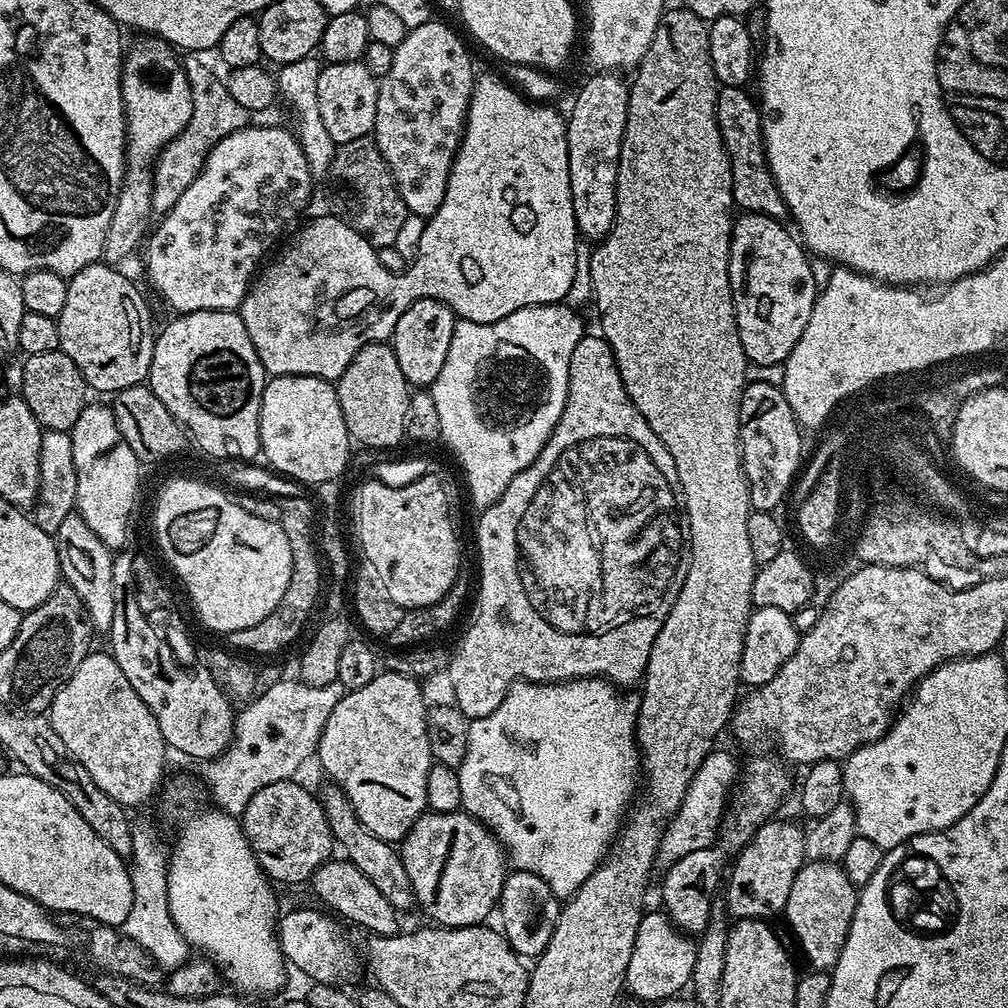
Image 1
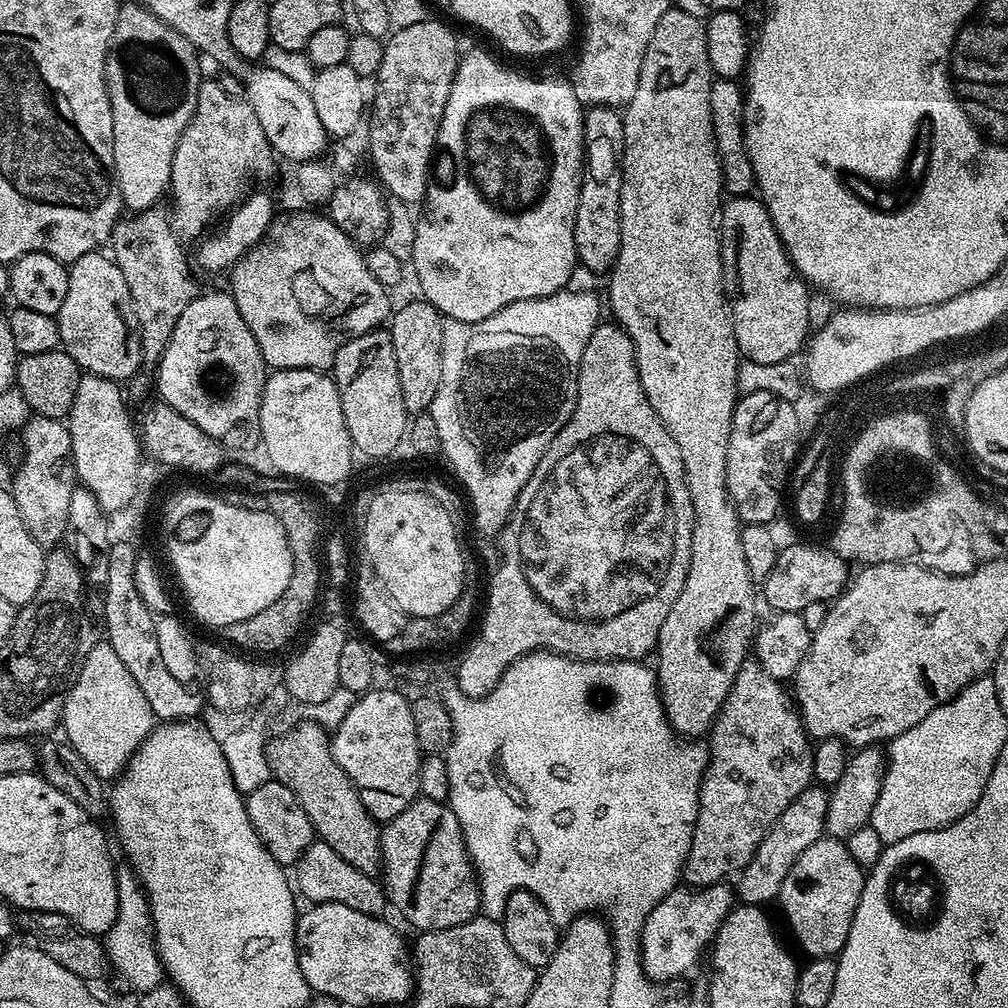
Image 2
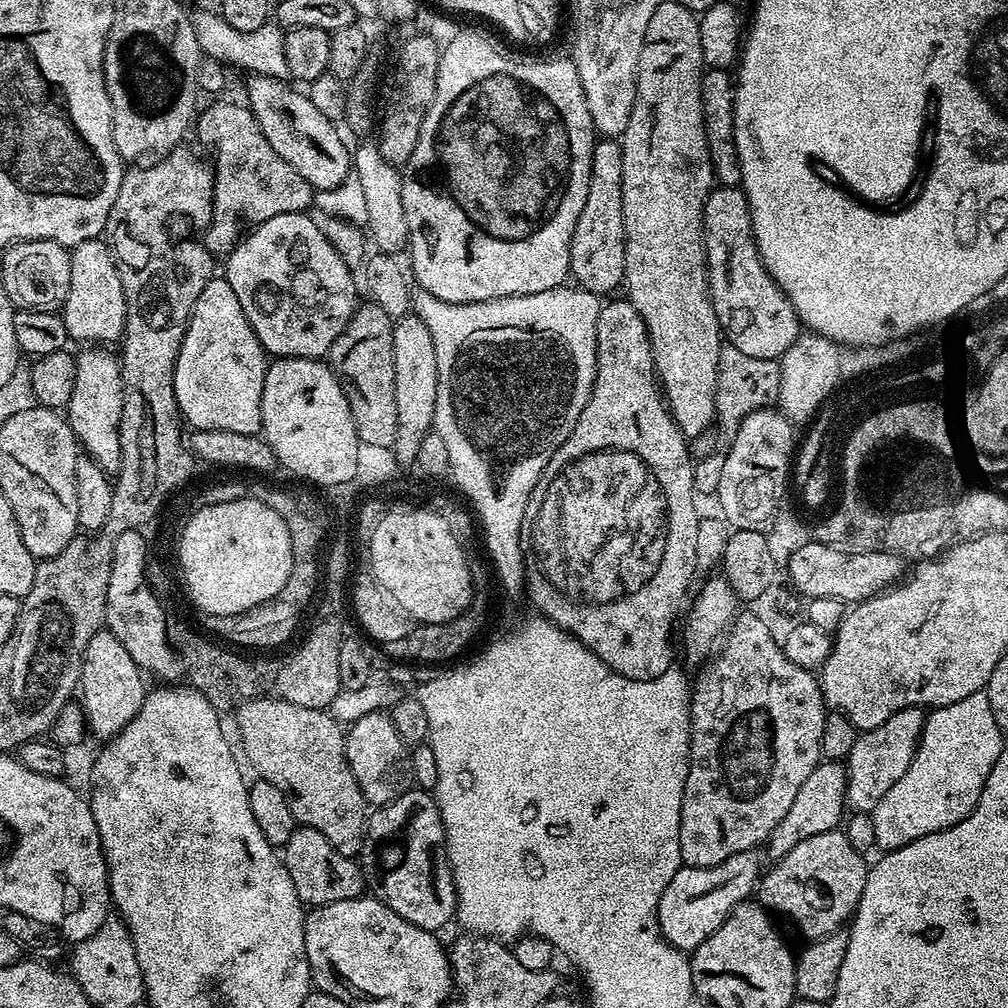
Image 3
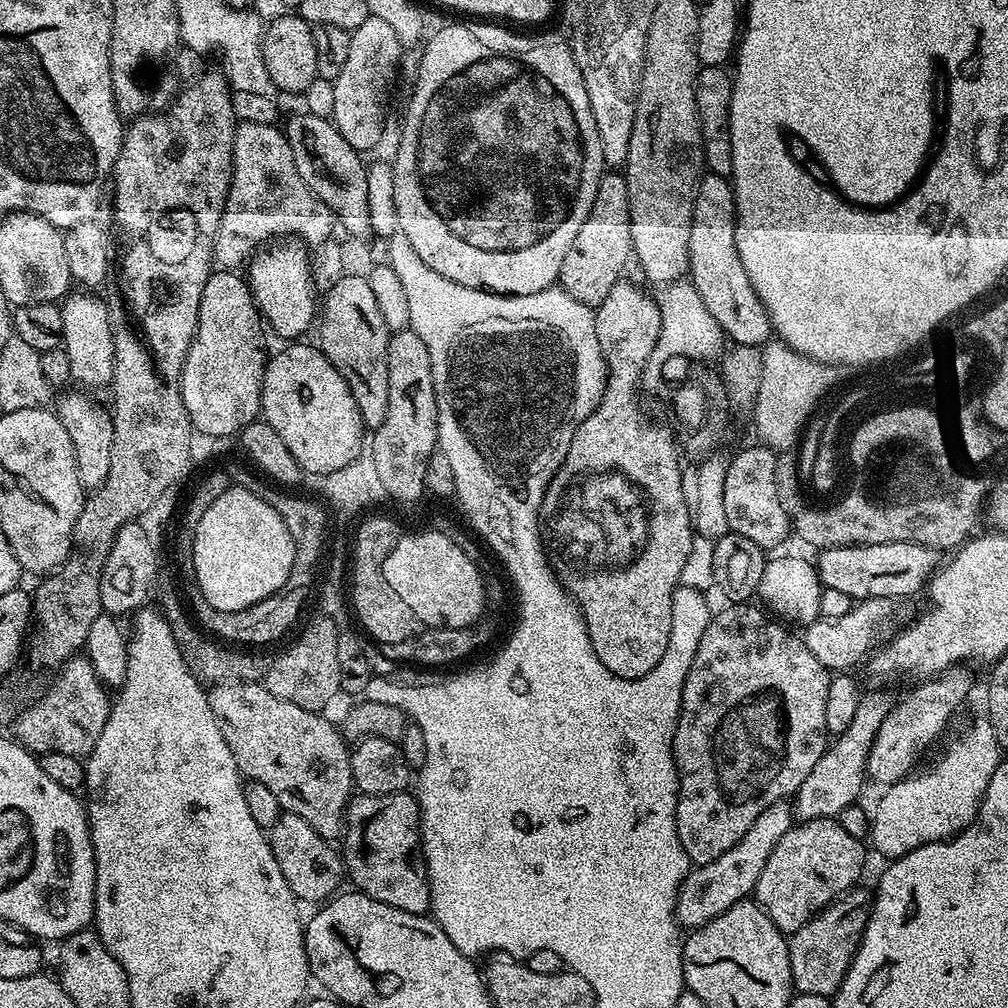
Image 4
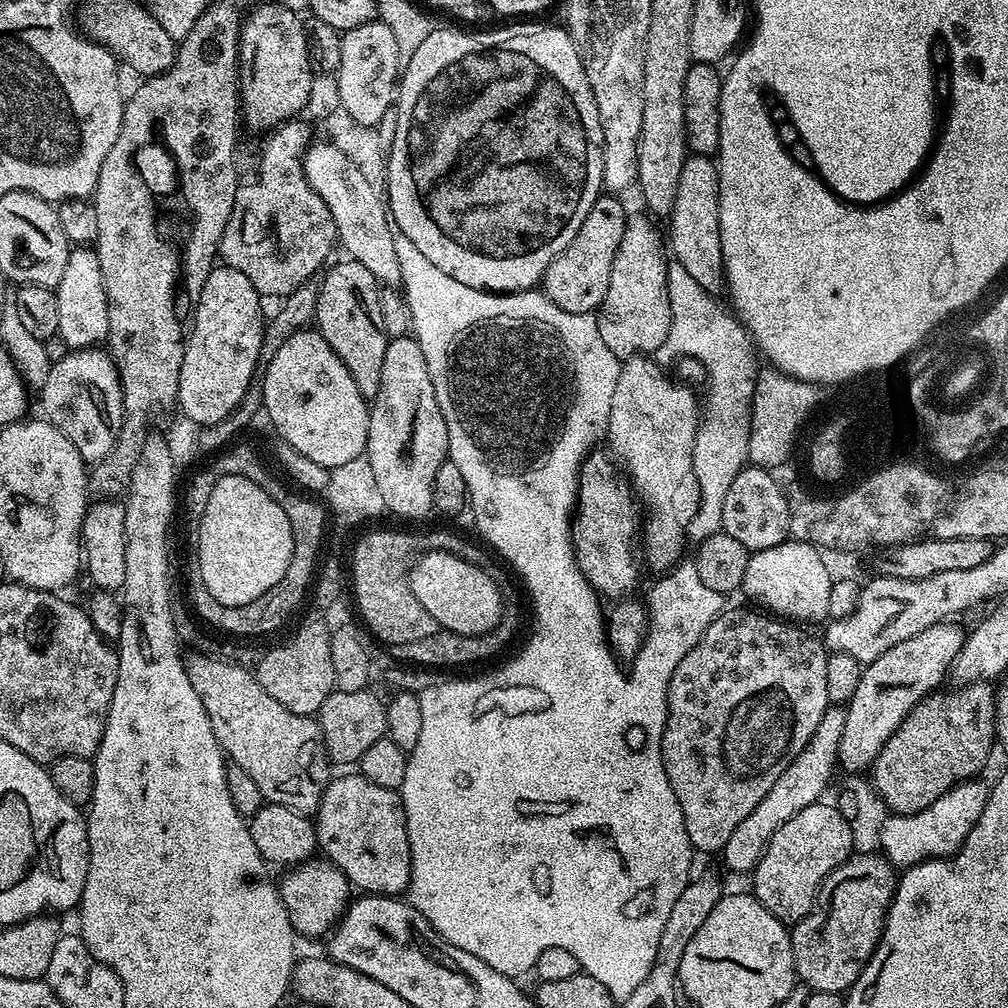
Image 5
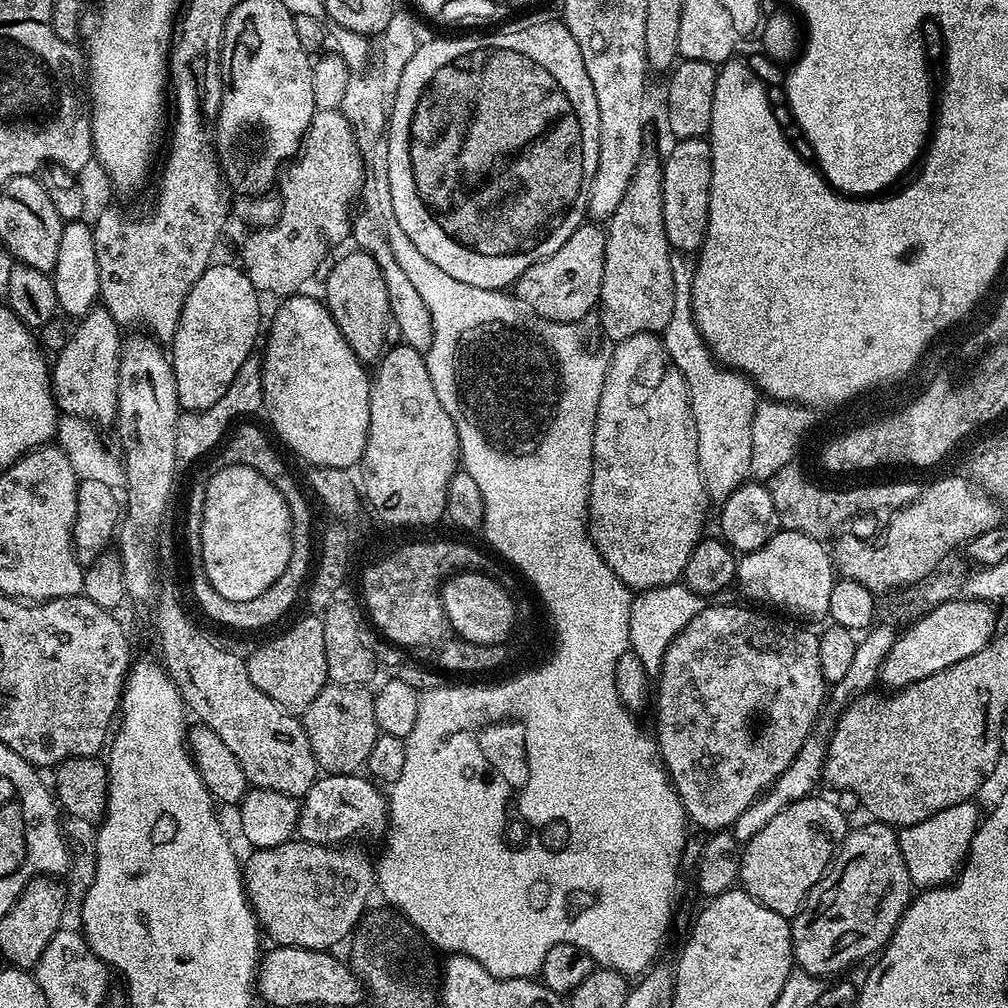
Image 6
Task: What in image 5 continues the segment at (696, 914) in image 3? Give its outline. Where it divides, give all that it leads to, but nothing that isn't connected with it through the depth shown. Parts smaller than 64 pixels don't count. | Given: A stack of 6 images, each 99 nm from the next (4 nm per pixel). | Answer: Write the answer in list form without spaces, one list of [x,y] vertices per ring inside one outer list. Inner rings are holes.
[[[830,706],[822,716],[818,729],[811,736],[810,742],[802,753],[779,775],[774,786],[770,788],[765,798],[758,802],[758,806],[738,824],[720,856],[724,858],[725,864],[736,872],[749,873],[756,867],[762,853],[770,838],[777,832],[778,828],[790,818],[804,810],[806,806],[817,803],[832,776],[835,773],[838,761],[837,750],[842,738],[845,726],[845,714],[841,707]]]

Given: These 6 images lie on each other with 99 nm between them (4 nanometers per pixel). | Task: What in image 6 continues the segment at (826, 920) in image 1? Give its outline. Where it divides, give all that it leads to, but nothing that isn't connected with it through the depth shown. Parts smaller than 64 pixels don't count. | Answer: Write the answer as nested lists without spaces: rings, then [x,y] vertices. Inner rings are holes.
[[[811,794],[794,801],[786,806],[780,813],[771,818],[758,834],[754,834],[743,845],[739,853],[740,870],[738,884],[743,891],[752,895],[762,906],[774,910],[774,914],[782,914],[786,918],[797,916],[804,904],[804,899],[810,894],[810,890],[816,885],[828,870],[840,844],[850,831],[849,817],[836,805],[835,799],[827,800],[819,794]]]

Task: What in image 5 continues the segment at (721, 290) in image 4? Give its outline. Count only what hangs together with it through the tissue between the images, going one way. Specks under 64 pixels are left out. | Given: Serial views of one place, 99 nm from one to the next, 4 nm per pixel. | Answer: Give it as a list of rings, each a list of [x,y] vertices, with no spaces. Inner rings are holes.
[[[689,155],[682,166],[682,174],[678,174],[678,188],[674,194],[672,211],[666,217],[666,244],[670,249],[673,261],[682,264],[687,271],[711,294],[722,288],[722,261],[720,259],[720,191],[718,178],[720,170],[715,159]]]

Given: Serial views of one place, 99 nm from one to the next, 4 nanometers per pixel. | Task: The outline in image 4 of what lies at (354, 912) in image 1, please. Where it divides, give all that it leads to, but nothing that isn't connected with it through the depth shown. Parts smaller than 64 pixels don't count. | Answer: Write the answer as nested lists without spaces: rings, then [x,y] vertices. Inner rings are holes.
[[[284,812],[278,818],[278,822],[274,822],[274,826],[267,829],[266,835],[270,850],[274,850],[274,862],[278,862],[278,870],[282,870],[282,878],[286,878],[297,901],[309,900],[312,906],[316,906],[341,891],[340,883],[345,883],[346,880],[346,869],[341,853],[337,849],[335,852],[332,849],[335,848],[333,841],[322,838],[322,834],[318,834],[318,830],[314,830],[314,826],[310,826],[310,822],[306,822],[306,818],[298,818],[298,814]]]

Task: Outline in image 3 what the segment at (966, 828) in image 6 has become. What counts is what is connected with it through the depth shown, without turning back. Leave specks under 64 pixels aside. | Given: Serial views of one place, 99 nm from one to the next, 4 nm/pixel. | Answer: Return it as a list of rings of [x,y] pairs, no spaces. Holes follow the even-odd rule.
[[[987,691],[970,694],[962,702],[927,713],[920,744],[910,762],[910,770],[886,790],[882,802],[870,813],[874,822],[876,848],[892,852],[926,834],[946,830],[962,822],[978,806],[978,798],[1006,746],[1005,733],[994,722]]]

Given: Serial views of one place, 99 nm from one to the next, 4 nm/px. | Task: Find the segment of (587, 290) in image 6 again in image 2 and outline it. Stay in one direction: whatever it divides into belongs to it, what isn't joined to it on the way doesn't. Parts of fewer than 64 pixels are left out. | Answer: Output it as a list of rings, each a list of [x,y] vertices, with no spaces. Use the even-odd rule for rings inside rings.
[[[589,107],[584,114],[584,167],[574,222],[574,242],[577,261],[597,274],[607,273],[611,269],[620,249],[623,154],[624,122],[621,113],[615,108]]]

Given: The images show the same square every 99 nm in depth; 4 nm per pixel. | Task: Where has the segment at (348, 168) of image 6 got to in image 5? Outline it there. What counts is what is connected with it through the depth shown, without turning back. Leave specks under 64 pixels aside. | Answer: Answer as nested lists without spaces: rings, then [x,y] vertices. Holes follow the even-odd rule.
[[[300,118],[286,120],[267,133],[268,141],[260,152],[256,177],[245,184],[243,181],[237,187],[234,210],[230,214],[230,222],[226,222],[226,234],[222,234],[220,243],[219,259],[227,267],[246,274],[246,278],[250,278],[256,291],[264,298],[283,298],[309,283],[313,279],[312,275],[316,271],[319,273],[329,263],[328,255],[331,254],[332,247],[336,248],[338,244],[334,218],[331,217],[326,202],[311,188],[304,176],[303,159],[310,145],[310,137],[308,138],[308,128],[302,121]]]

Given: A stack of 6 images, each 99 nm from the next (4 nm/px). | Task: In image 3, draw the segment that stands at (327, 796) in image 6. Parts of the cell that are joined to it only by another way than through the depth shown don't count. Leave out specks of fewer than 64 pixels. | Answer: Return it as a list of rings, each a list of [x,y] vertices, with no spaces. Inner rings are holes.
[[[409,790],[373,812],[364,826],[362,849],[362,871],[371,895],[406,922],[439,933],[440,928],[453,923],[456,887],[444,850],[444,823],[435,795],[428,790]]]

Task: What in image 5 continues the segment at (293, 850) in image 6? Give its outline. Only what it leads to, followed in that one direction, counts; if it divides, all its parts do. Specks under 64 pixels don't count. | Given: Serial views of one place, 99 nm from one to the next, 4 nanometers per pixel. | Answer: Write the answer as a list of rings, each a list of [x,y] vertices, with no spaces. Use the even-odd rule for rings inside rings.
[[[313,858],[302,864],[289,867],[288,872],[278,880],[280,901],[288,912],[292,929],[301,937],[327,937],[344,915],[354,896],[354,889],[349,884],[346,874],[338,870],[336,865],[327,858]]]

